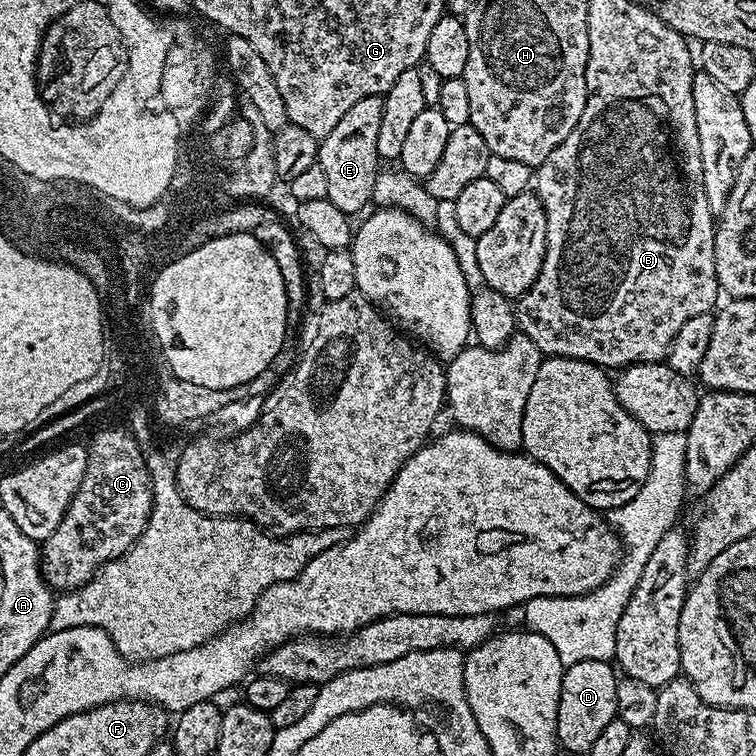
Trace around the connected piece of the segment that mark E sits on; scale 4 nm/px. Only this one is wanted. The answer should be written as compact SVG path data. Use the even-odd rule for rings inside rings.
M379 96L362 98L362 102L350 106L350 110L346 110L346 115L338 121L338 126L334 126L334 130L330 130L330 134L326 134L326 138L319 141L318 163L322 166L322 170L326 170L327 200L334 202L334 206L338 206L338 210L349 214L360 211L360 213L363 213L372 204L372 191L374 190L376 173L381 171L382 168L382 161L378 154L378 125L382 122L383 105L384 101Z

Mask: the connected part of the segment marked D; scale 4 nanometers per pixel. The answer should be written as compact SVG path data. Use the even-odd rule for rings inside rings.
M609 661L574 662L567 665L562 678L562 690L558 698L556 739L559 747L568 752L587 754L590 746L602 735L602 730L617 719L618 672Z

